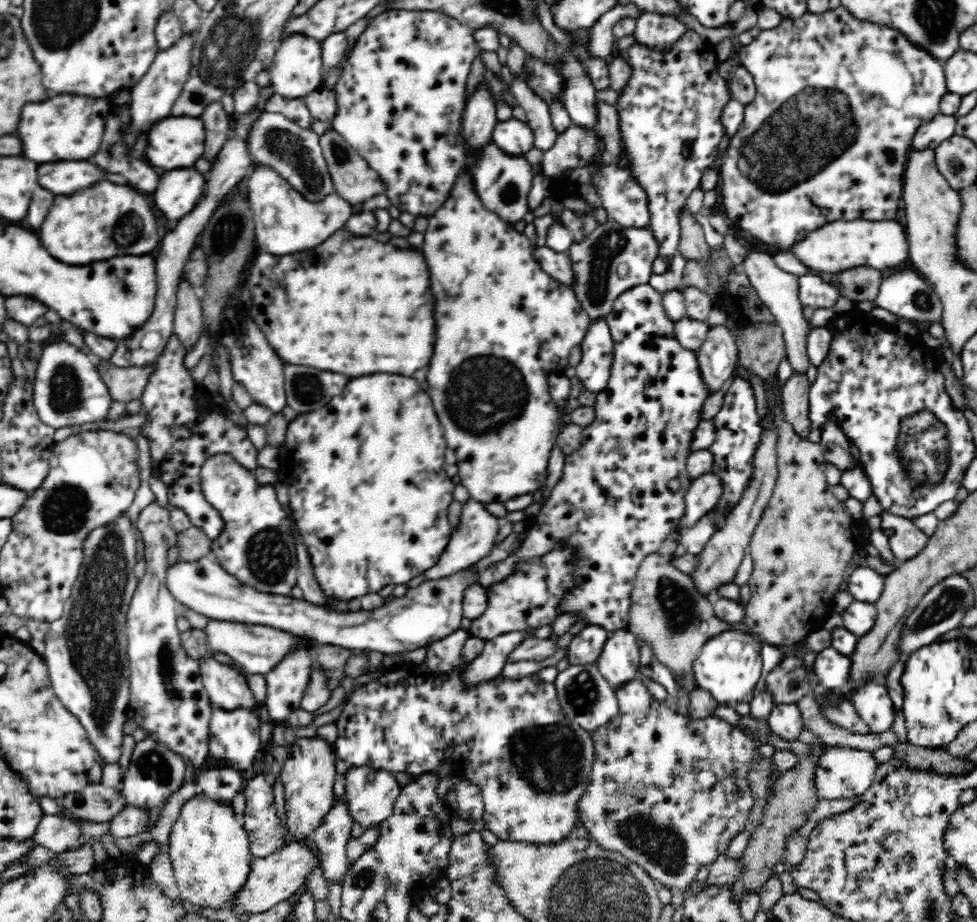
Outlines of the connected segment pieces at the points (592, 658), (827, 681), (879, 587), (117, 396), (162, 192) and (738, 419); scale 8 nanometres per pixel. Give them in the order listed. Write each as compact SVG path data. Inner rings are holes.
M589 624L565 649L570 665L595 664L604 649L610 632L598 624Z
M832 646L811 657L811 663L819 683L827 690L838 689L849 680L849 656L839 654Z
M857 566L850 574L847 589L860 602L876 604L885 587L885 575L872 568Z
M99 358L96 370L104 385L108 387L108 394L112 402L128 403L140 398L154 364L145 367L120 368L110 359Z
M193 164L164 172L153 196L155 209L168 220L180 220L198 205L206 184L207 175L202 175Z
M735 375L727 386L724 395L724 404L721 411L714 416L713 421L717 430L717 437L714 446L711 447L714 453L714 464L711 470L715 472L724 483L718 507L726 504L736 504L746 488L746 484L752 478L752 459L757 452L758 440L762 427L758 425L761 418L756 411L756 401L752 385L746 375Z

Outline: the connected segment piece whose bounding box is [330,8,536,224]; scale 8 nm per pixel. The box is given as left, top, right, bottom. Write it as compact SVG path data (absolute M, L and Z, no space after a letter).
M388 9L376 16L376 21L369 23L361 36L356 40L350 52L350 59L345 62L341 74L333 88L336 97L336 112L332 118L331 128L343 136L343 140L348 142L352 148L357 150L362 158L366 159L370 168L378 174L384 186L384 194L390 199L392 207L396 207L401 213L414 214L414 217L432 218L444 202L450 198L450 192L456 186L456 180L460 175L468 175L472 178L475 192L482 205L491 212L494 212L502 221L517 223L524 219L524 215L529 212L528 202L530 190L534 186L536 176L535 168L526 160L524 155L514 155L504 152L493 143L493 140L486 142L483 148L471 150L466 144L466 137L462 132L462 117L468 100L467 80L471 71L471 66L478 54L477 42L473 35L473 29L462 24L457 18L452 18L449 14L444 14L440 10L402 10Z

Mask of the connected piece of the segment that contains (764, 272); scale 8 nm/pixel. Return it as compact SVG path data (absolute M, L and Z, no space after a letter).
M758 250L749 252L740 268L748 274L748 278L757 290L761 301L770 309L770 312L778 321L778 326L782 327L786 354L793 370L806 372L809 363L806 339L809 322L804 320L803 305L799 299L799 276L778 268L771 256L764 252L758 252Z

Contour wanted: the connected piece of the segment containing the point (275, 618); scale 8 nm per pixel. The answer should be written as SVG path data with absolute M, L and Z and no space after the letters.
M211 556L197 561L175 562L166 573L167 589L177 605L186 606L209 619L266 625L306 637L316 643L331 644L342 648L374 651L386 655L400 655L438 642L460 629L462 592L477 579L468 569L438 580L425 580L415 588L409 588L404 596L394 597L390 602L374 610L336 611L328 605L308 602L292 595L268 594L242 584L226 572Z

